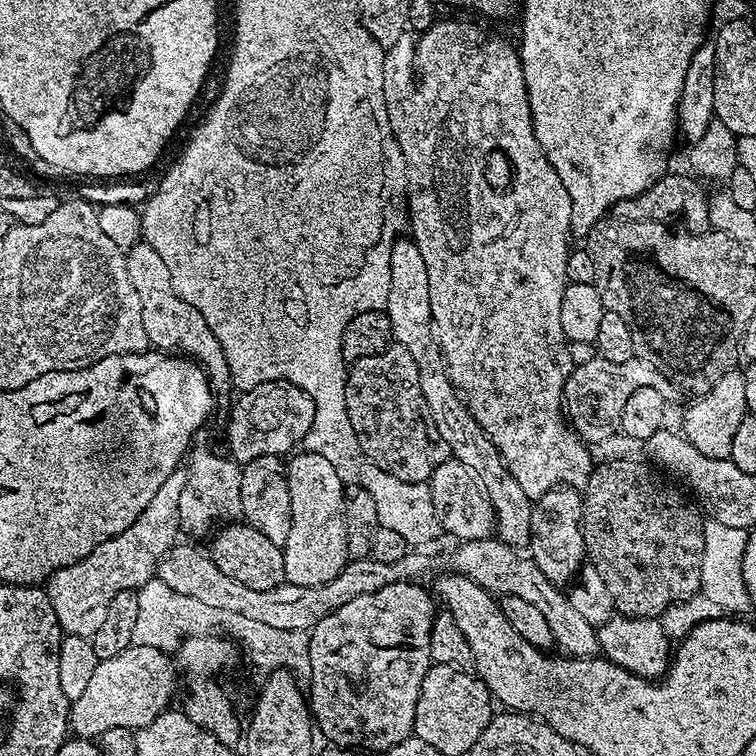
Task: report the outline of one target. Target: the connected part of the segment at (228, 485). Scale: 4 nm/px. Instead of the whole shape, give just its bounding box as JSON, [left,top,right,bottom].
[178,446,244,537]

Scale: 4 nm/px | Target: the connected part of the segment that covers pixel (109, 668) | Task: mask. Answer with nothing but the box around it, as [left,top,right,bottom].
[70,643,178,738]

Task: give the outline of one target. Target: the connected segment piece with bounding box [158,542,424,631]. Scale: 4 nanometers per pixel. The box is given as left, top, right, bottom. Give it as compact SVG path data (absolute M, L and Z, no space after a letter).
M178 542L165 554L158 569L162 582L181 594L206 602L207 605L218 606L219 609L231 613L242 614L243 617L254 618L255 621L266 622L275 629L311 630L315 628L326 614L334 614L338 606L346 606L353 598L362 594L370 594L374 590L382 590L387 584L399 584L411 581L424 568L424 560L419 551L409 551L398 562L387 564L371 558L352 558L333 580L322 586L294 586L287 582L274 586L274 590L250 590L250 586L242 586L242 582L234 582L230 574L224 574L212 561L211 555L204 552L196 544Z

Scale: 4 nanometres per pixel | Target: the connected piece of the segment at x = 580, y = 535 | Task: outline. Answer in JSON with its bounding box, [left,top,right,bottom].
[528,486,587,588]

